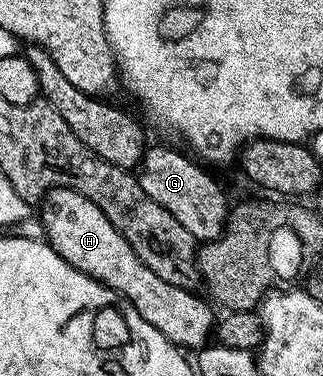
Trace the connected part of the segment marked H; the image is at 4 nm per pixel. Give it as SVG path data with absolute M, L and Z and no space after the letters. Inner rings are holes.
M55 187L42 198L40 208L45 240L69 265L126 298L173 345L198 351L211 340L216 324L211 302L201 296L198 298L197 292L164 283L164 279L160 279L160 275L156 275L156 271L152 271L152 267L145 265L136 251L132 251L128 239L112 227L108 215L104 215L92 199L74 189Z

